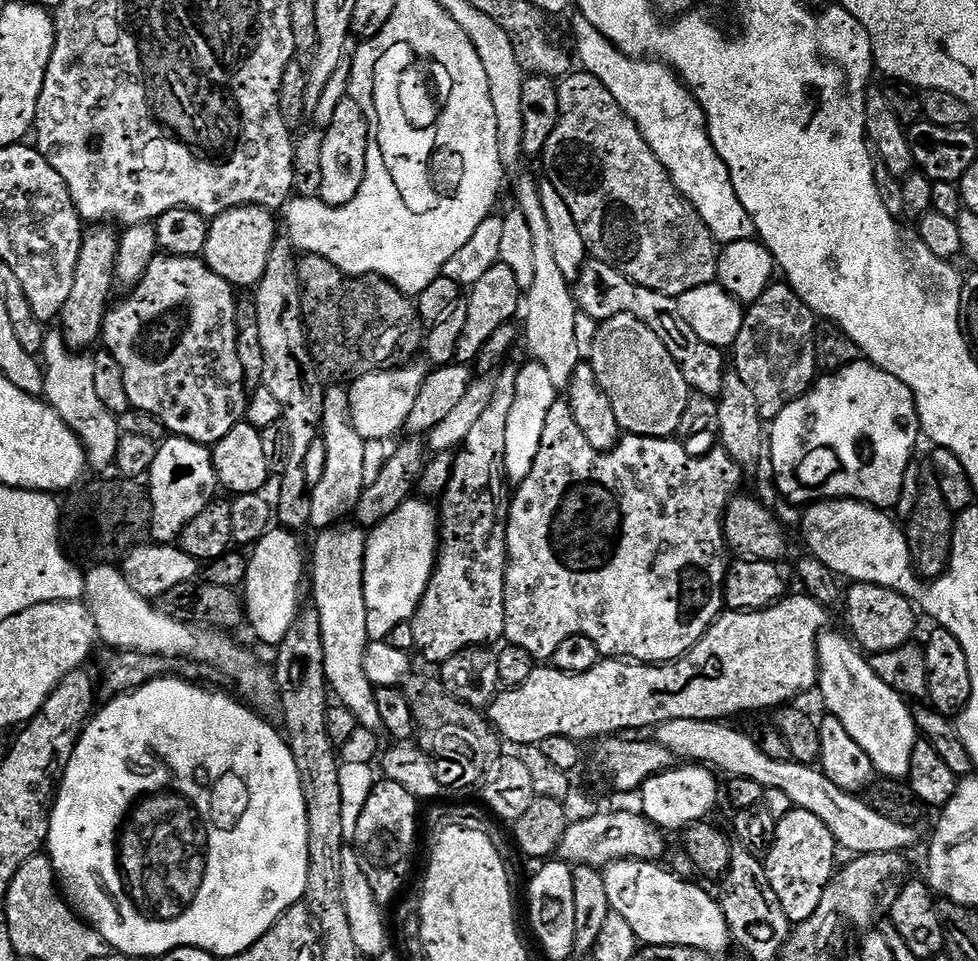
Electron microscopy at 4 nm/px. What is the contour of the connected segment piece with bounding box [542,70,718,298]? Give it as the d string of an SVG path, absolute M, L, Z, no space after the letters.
M576 70L559 81L558 110L560 117L554 134L550 134L550 142L546 142L542 153L543 175L562 194L562 202L566 202L570 214L574 214L587 255L618 269L636 284L673 298L686 294L686 290L713 283L718 241L694 206L680 195L638 126L614 102L614 94L589 72Z

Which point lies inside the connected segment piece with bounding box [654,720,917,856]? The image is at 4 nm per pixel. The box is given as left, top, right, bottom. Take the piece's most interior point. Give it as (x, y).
(856, 825)

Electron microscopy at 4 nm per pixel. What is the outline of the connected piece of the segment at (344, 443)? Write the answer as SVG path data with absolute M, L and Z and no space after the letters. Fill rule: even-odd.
M332 386L324 393L322 415L318 421L322 429L324 446L324 469L322 479L311 485L310 525L313 529L323 530L333 527L345 519L347 514L355 513L356 504L366 487L362 470L366 467L364 448L366 441L354 430L348 414L348 393L343 387ZM336 387L336 388L332 388ZM324 436L324 437L323 437Z

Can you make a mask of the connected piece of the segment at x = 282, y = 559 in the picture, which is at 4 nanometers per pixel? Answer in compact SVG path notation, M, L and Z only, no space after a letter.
M276 526L257 540L250 552L247 566L247 576L242 585L242 595L245 599L245 613L247 623L251 624L257 638L264 644L277 647L284 640L290 630L290 626L299 615L300 588L306 580L306 554L298 542L299 537L289 529Z

